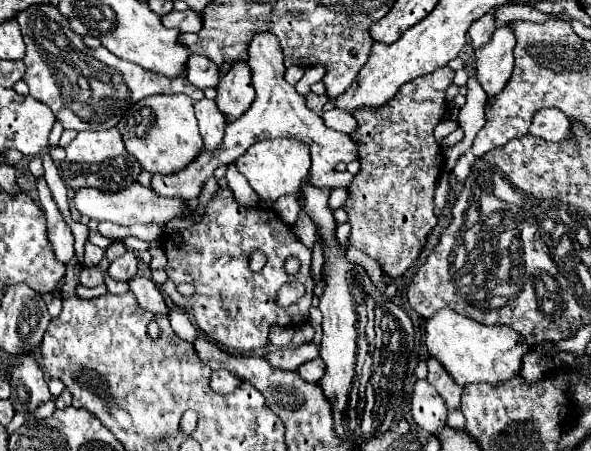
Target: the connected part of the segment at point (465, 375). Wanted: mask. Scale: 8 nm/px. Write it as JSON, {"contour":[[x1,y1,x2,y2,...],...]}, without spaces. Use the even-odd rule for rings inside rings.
{"contour":[[440,309,426,321,426,347,430,357,434,357,458,385,468,383,500,383,518,375,522,365,522,355,528,351,528,345,520,333,514,329,488,327,464,315,458,315,452,309]]}

